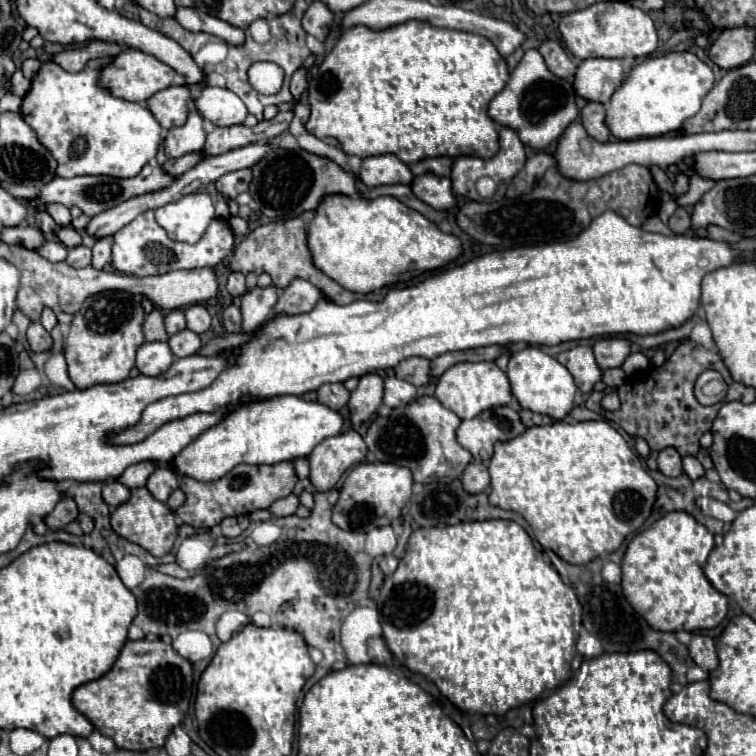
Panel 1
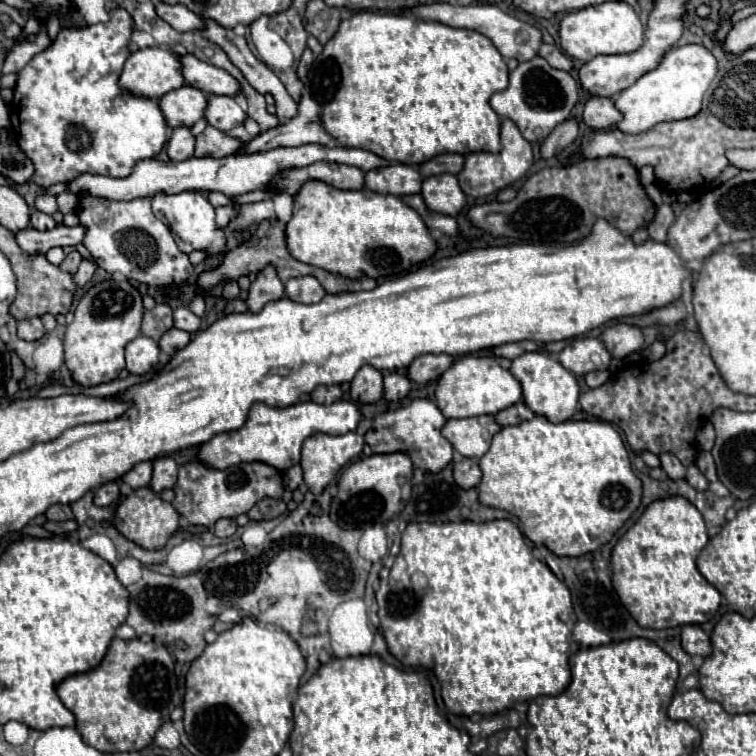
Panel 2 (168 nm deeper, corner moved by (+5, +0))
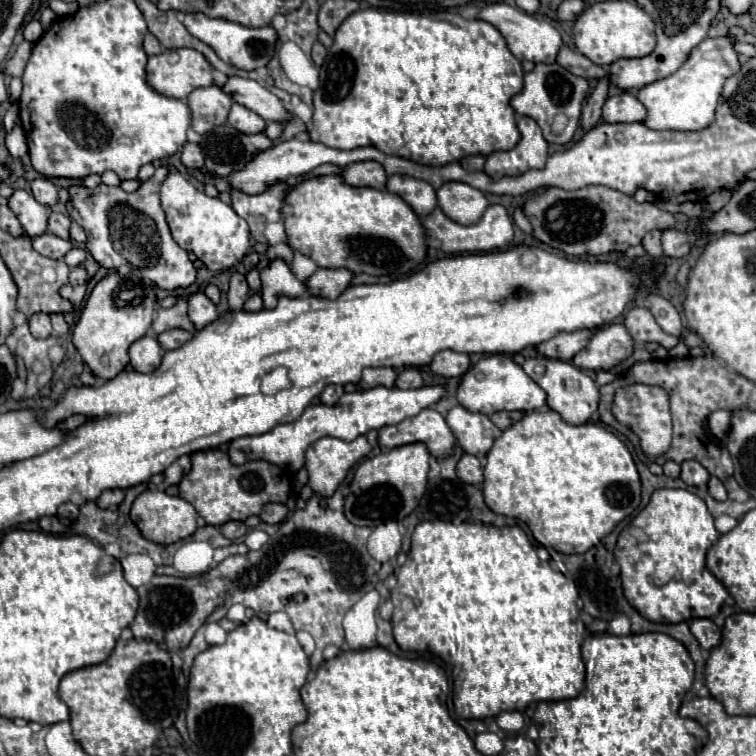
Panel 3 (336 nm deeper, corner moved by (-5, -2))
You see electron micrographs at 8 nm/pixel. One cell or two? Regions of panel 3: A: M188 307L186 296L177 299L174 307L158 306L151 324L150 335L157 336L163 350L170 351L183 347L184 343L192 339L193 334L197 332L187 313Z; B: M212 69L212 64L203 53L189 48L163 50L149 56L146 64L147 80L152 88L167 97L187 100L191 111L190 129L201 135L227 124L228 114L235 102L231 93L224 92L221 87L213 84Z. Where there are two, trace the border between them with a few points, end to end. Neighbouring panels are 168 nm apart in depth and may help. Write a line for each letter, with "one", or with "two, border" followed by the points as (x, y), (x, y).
A: two, border (192, 334), (184, 328), (175, 327), (168, 328), (157, 336)
B: two, border (213, 84), (196, 88), (187, 99)

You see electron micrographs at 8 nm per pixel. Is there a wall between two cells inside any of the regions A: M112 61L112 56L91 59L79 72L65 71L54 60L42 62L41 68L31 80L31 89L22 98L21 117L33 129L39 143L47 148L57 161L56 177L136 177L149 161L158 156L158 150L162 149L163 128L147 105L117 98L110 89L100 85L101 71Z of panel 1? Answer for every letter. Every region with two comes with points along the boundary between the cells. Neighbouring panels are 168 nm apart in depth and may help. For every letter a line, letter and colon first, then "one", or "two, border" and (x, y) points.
A: one

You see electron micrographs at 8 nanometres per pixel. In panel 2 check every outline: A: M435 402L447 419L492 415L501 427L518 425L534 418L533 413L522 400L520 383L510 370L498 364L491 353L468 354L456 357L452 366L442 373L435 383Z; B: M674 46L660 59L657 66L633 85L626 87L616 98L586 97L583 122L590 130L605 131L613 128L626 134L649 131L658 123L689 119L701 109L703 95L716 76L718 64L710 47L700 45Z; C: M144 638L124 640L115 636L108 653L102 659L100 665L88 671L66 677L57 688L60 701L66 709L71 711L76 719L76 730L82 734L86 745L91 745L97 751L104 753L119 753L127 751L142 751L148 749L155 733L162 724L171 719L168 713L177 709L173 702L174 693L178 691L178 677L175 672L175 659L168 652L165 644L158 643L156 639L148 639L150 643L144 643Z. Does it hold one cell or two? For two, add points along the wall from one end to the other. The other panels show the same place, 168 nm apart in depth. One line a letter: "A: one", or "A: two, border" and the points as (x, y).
A: two, border (521, 400), (502, 408), (493, 416)
B: two, border (613, 98), (613, 104), (621, 114), (621, 118), (615, 124), (615, 127)
C: one

